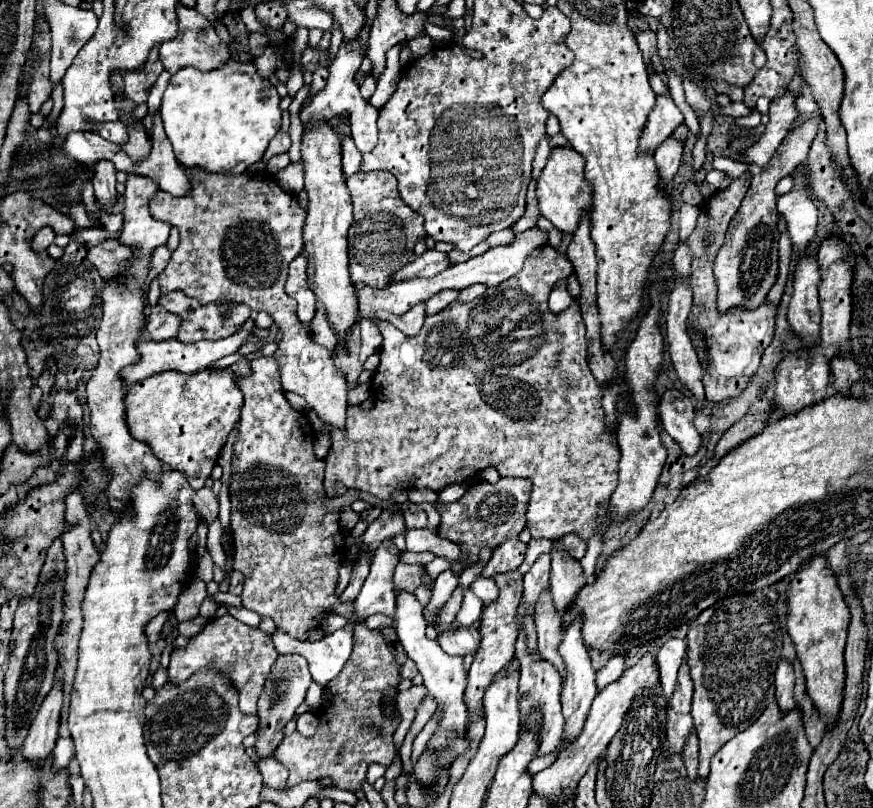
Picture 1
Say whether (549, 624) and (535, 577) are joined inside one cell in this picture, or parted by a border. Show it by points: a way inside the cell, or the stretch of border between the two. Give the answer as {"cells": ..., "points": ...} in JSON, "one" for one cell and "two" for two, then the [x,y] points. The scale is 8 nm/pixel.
{"cells":"two","points":[[533,617],[535,617],[535,615],[537,615],[538,613],[539,601],[541,601],[543,595],[546,592],[548,592]]}

